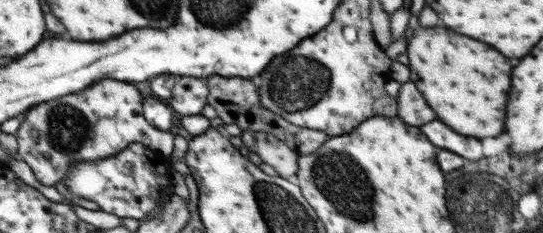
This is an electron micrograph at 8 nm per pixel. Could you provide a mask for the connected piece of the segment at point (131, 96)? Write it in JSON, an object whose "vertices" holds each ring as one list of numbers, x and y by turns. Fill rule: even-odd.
{"vertices":[[105,78,82,92,37,105,16,132,17,156,30,166,37,181,47,187,62,183,73,164,117,155,132,143,142,143,164,156,174,150,174,135,158,130,145,117,145,102,136,86]]}

